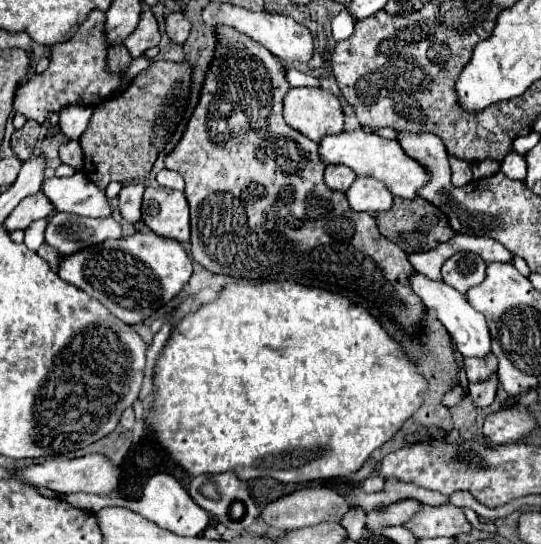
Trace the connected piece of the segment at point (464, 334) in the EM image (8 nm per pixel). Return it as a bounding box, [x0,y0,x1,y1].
[409,272,491,358]

